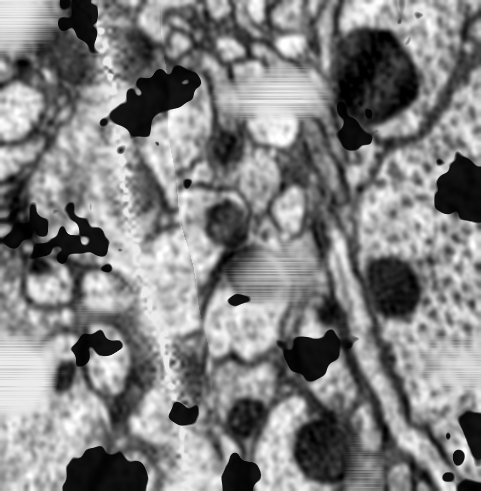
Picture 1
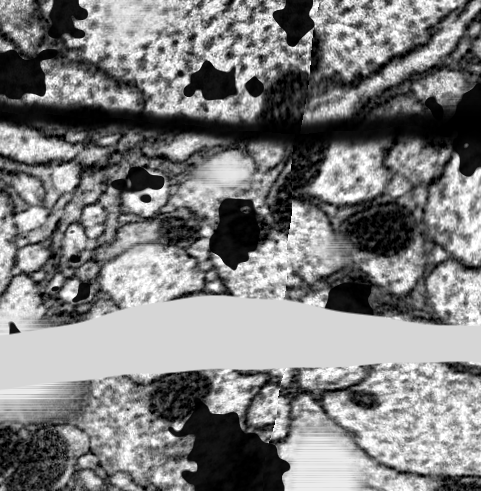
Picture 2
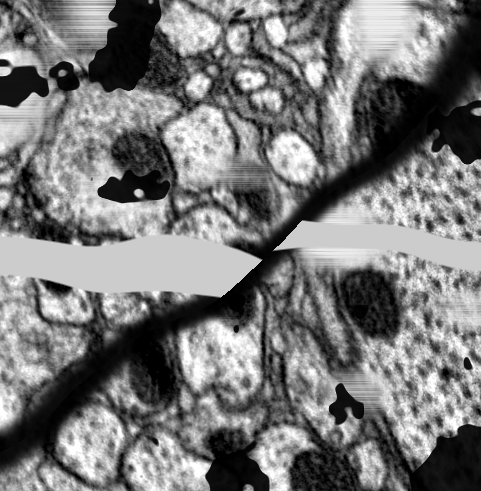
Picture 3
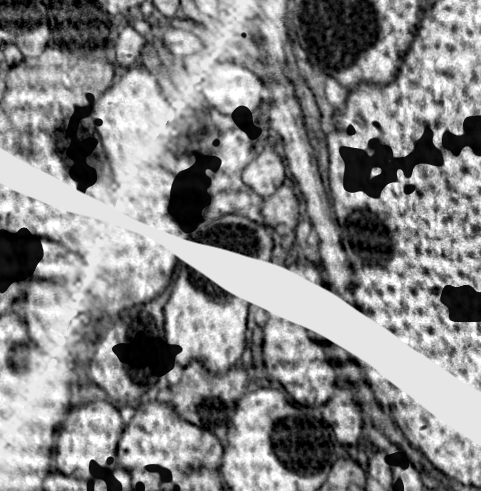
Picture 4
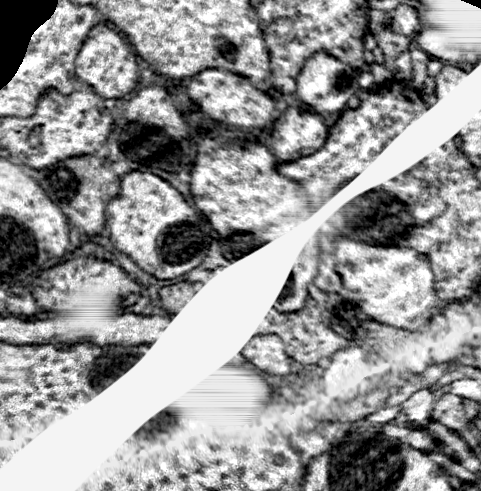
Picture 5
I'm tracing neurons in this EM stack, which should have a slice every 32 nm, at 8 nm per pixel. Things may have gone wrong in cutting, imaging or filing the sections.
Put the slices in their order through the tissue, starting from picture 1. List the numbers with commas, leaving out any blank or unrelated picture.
1, 5, 2, 4, 3

